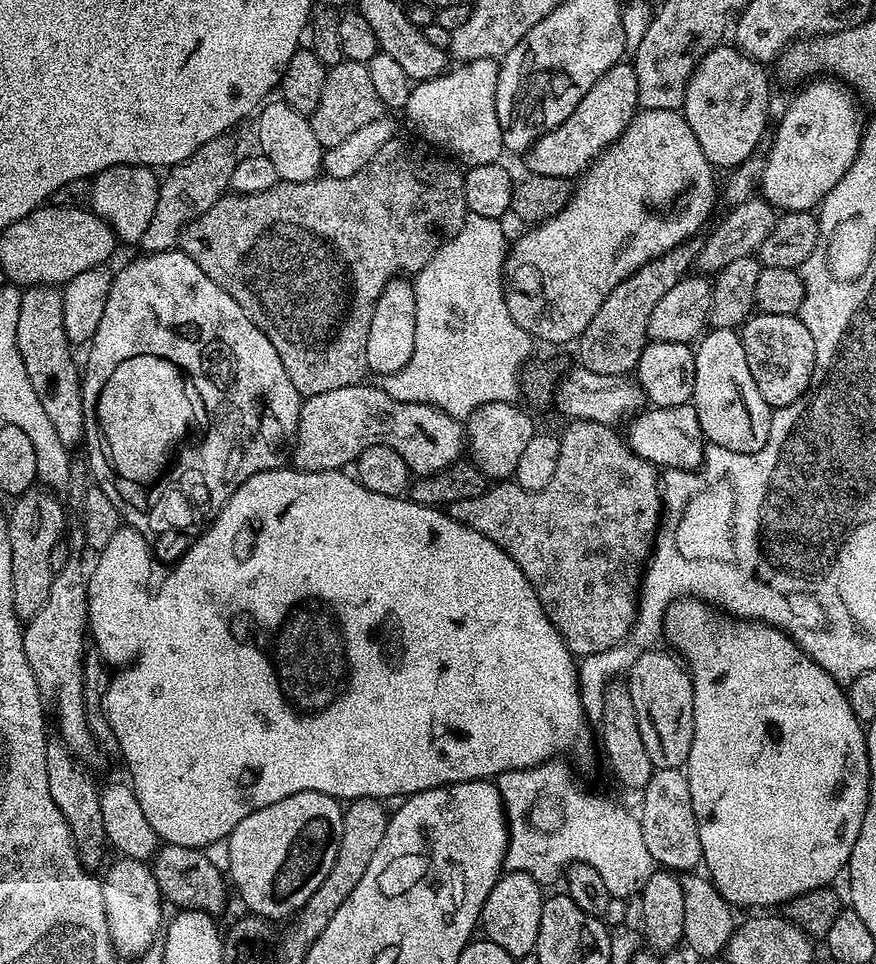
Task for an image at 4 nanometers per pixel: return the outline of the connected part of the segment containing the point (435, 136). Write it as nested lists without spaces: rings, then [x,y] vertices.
[[[478,58],[449,67],[440,76],[413,83],[406,115],[421,136],[419,139],[429,140],[424,141],[429,145],[437,144],[432,146],[441,153],[449,152],[444,153],[449,157],[457,156],[452,158],[468,168],[497,163],[505,155],[496,109],[499,73],[497,61]]]

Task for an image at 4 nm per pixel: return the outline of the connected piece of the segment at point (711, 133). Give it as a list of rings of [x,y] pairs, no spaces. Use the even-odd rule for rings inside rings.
[[[721,46],[701,58],[690,78],[682,111],[690,130],[694,130],[694,138],[698,138],[698,146],[702,146],[702,154],[717,169],[731,170],[752,158],[764,136],[768,124],[768,76],[764,72],[765,65],[751,60],[739,48]]]

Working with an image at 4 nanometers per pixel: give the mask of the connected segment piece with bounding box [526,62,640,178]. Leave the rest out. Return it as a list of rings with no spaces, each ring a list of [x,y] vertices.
[[[621,62],[610,66],[610,70],[606,70],[606,74],[602,74],[602,78],[598,78],[598,82],[586,90],[586,98],[574,106],[574,114],[570,114],[566,122],[542,134],[542,138],[532,143],[526,153],[527,171],[534,176],[550,178],[579,177],[624,133],[639,108],[638,78],[631,63]]]

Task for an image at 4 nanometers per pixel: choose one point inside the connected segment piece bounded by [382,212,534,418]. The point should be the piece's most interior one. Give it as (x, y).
(468, 352)

